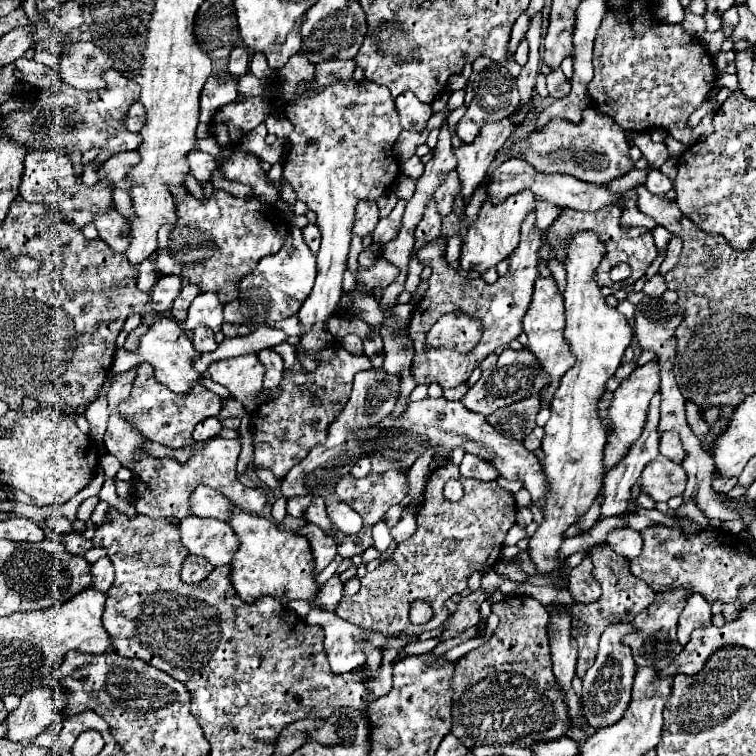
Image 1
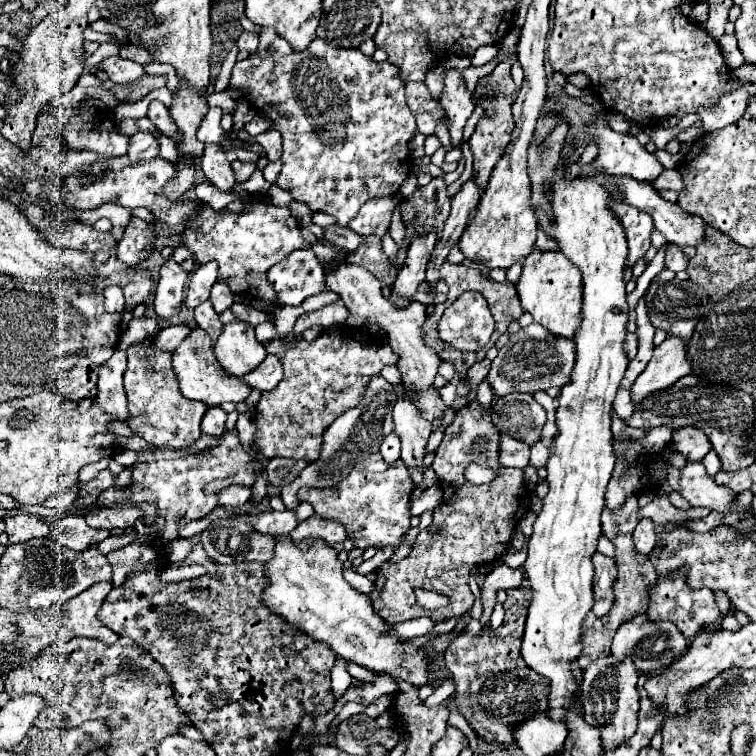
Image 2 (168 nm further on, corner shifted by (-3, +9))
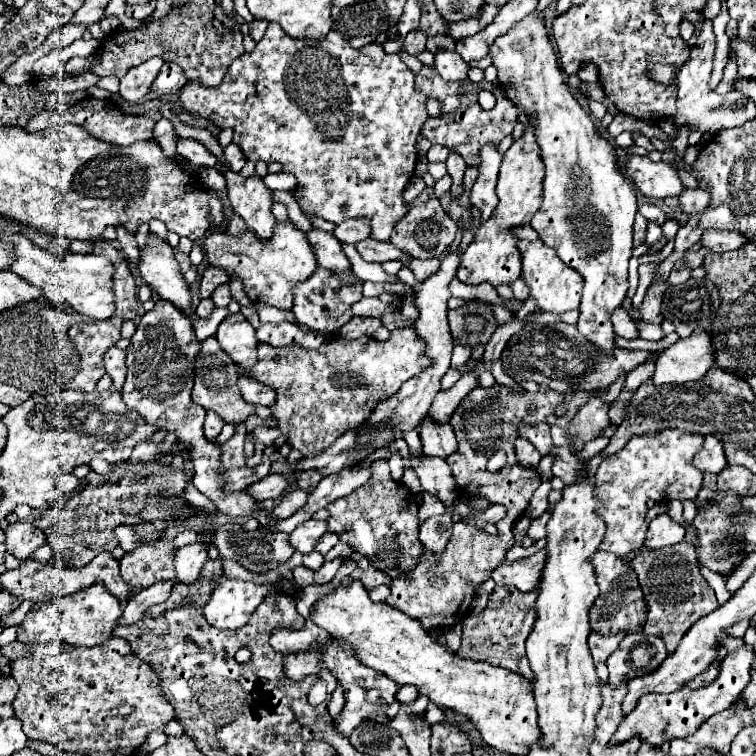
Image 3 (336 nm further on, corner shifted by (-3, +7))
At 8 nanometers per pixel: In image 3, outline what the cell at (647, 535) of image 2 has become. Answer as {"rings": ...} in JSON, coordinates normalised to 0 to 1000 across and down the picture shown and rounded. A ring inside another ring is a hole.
{"rings":[[[873,680],[868,683],[854,704],[852,712],[852,722],[868,728],[868,725],[878,725],[878,722],[889,722],[899,714],[905,714],[905,696],[894,693],[884,680]]]}

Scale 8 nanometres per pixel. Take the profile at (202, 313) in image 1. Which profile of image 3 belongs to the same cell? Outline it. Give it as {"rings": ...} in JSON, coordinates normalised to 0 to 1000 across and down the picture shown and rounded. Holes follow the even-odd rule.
{"rings":[[[302,376],[288,378],[288,381],[283,384],[283,389],[280,389],[280,397],[283,397],[283,402],[286,402],[288,407],[299,407],[302,399],[307,397],[307,394],[304,394],[304,381],[302,381]]]}

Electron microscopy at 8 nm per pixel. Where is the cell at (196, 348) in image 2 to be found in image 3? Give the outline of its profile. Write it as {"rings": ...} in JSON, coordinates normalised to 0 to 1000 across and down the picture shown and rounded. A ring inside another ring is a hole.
{"rings":[[[262,466],[259,492],[257,492],[257,513],[254,513],[257,534],[286,545],[296,558],[307,558],[307,561],[325,558],[325,553],[331,548],[336,548],[336,537],[323,529],[323,524],[317,521],[317,516],[312,511],[312,503],[315,503],[312,481],[296,466],[294,466],[294,471]]]}

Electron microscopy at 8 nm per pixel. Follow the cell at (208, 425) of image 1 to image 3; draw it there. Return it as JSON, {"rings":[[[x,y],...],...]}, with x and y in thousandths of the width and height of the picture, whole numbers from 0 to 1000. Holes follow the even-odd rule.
{"rings":[[[275,545],[275,548],[272,548],[270,574],[272,574],[272,579],[275,579],[275,582],[286,582],[286,577],[288,577],[288,574],[291,574],[291,569],[294,569],[294,563],[296,563],[296,556],[294,556],[288,548],[280,548],[280,545]]]}

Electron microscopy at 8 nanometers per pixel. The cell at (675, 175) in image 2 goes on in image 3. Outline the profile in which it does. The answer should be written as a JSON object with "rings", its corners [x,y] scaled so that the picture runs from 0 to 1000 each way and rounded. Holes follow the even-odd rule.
{"rings":[[[905,249],[905,251],[897,257],[897,265],[899,265],[899,275],[902,275],[907,283],[926,280],[926,278],[931,278],[931,272],[937,270],[937,254],[929,251],[929,249]]]}

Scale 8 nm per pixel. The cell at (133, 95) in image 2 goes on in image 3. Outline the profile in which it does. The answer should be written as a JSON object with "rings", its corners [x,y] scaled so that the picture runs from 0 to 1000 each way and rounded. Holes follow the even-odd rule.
{"rings":[[[220,82],[206,101],[206,124],[209,127],[233,124],[243,116],[243,111],[246,111],[246,103],[243,103],[238,87],[233,87],[230,82]]]}

